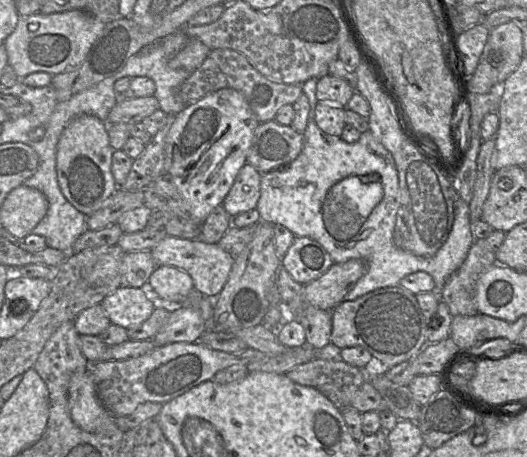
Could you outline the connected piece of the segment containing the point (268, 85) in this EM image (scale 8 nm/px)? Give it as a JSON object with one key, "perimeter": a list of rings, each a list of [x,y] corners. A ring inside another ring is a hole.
{"perimeter":[[[232,49],[210,50],[200,67],[176,89],[176,97],[184,104],[196,102],[209,93],[223,88],[241,92],[259,123],[274,120],[278,110],[294,102],[303,94],[302,83],[277,83],[257,71],[246,56]]]}

